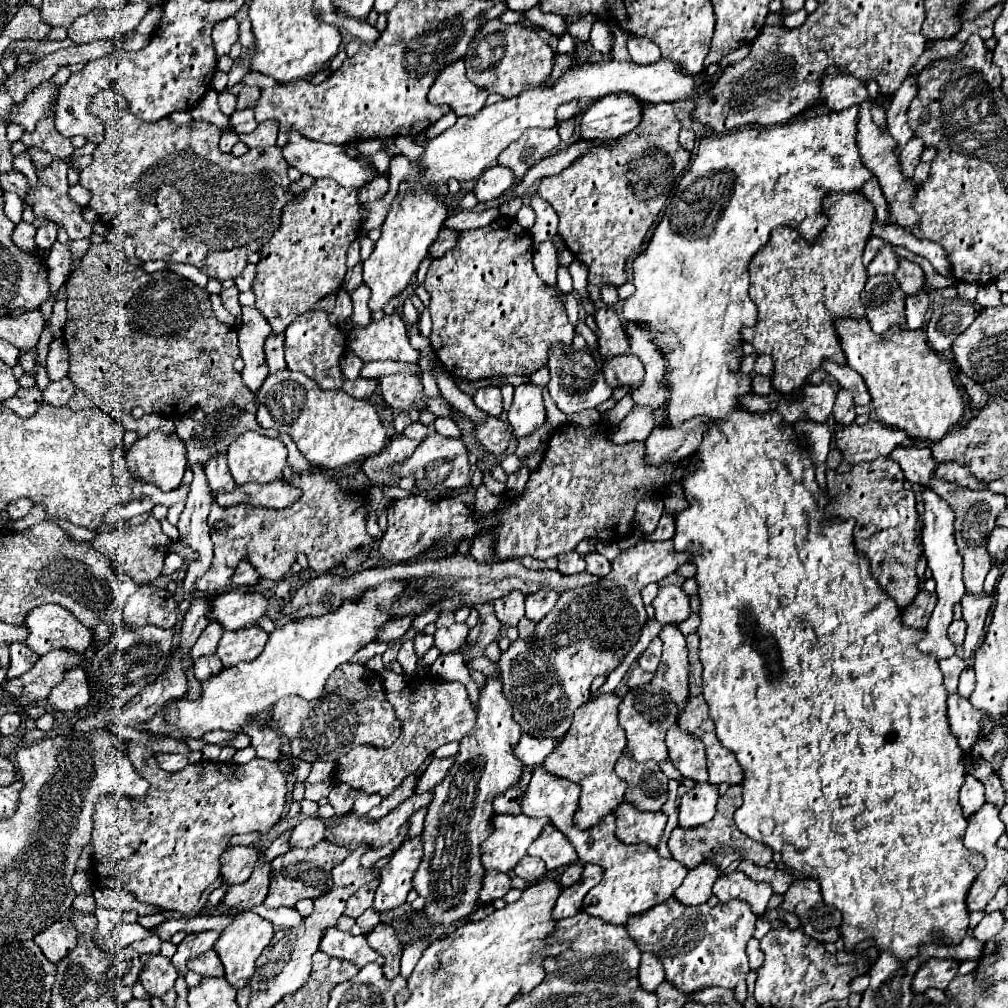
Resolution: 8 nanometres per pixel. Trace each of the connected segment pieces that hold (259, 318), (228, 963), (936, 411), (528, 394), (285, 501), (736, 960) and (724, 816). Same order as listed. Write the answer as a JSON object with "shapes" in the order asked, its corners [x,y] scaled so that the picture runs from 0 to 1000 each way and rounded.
{"shapes":[[[[240,305],[240,320],[236,324],[236,346],[242,356],[242,366],[238,368],[244,384],[256,390],[260,378],[266,374],[266,364],[262,358],[262,338],[266,334],[266,322],[262,313],[254,305]]],[[[240,904],[240,906],[234,906],[232,908],[232,914],[218,926],[216,934],[212,936],[212,943],[216,945],[220,957],[222,957],[222,971],[232,979],[232,981],[238,981],[242,977],[246,977],[244,973],[250,969],[252,965],[252,955],[254,955],[254,949],[260,945],[260,941],[268,936],[272,928],[272,922],[270,922],[270,916],[260,912],[258,908],[250,906],[250,904]]],[[[859,316],[829,318],[841,362],[851,368],[865,392],[869,412],[877,422],[901,430],[907,438],[933,438],[956,414],[956,396],[944,378],[942,362],[919,340],[917,328],[883,326],[881,334],[867,332]]],[[[514,382],[510,388],[510,400],[504,408],[504,420],[512,438],[526,434],[540,422],[540,402],[534,382]]],[[[282,475],[270,477],[266,481],[238,481],[230,489],[218,489],[216,501],[218,503],[230,503],[236,499],[246,499],[252,503],[264,503],[264,505],[282,505],[294,499],[300,493],[300,487],[292,481],[288,481]]],[[[665,890],[641,906],[627,908],[619,920],[635,943],[679,945],[673,949],[663,949],[661,973],[677,985],[687,987],[688,983],[704,977],[728,981],[732,973],[740,971],[744,965],[740,938],[748,930],[750,912],[752,908],[746,906],[744,898],[734,892],[712,896],[710,900],[702,900],[700,896],[688,900],[675,896],[671,890]]],[[[724,779],[722,785],[712,793],[712,805],[710,805],[708,813],[704,813],[702,816],[698,816],[694,820],[687,820],[687,822],[671,820],[663,830],[663,842],[665,842],[667,850],[671,854],[675,854],[677,858],[681,858],[681,862],[688,862],[690,858],[694,858],[698,852],[704,852],[704,850],[710,854],[710,858],[714,862],[720,862],[724,856],[734,854],[734,852],[742,852],[750,858],[760,858],[766,852],[766,842],[758,836],[746,834],[736,824],[732,824],[728,818],[726,809],[734,801],[734,795],[736,795],[736,781]]]]}

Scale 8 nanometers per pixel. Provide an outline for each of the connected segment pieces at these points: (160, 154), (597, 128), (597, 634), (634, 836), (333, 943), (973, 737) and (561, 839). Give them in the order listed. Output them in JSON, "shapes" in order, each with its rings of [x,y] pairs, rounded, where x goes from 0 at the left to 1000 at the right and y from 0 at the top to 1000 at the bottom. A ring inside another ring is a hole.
{"shapes":[[[[105,88],[99,94],[95,94],[91,98],[89,106],[91,106],[91,112],[95,112],[103,120],[105,132],[103,132],[103,140],[91,152],[93,160],[85,168],[81,168],[81,172],[79,172],[79,184],[91,191],[91,197],[89,197],[87,205],[97,211],[101,221],[105,221],[107,225],[123,227],[123,231],[127,231],[135,239],[135,255],[139,259],[161,257],[161,259],[167,259],[167,261],[188,261],[188,263],[194,263],[196,267],[200,267],[206,275],[212,275],[216,279],[234,277],[242,269],[246,253],[258,249],[270,237],[272,229],[278,225],[282,205],[290,199],[288,178],[286,178],[286,162],[280,156],[280,148],[278,146],[262,146],[262,148],[254,146],[254,148],[248,148],[240,156],[232,156],[230,152],[218,152],[216,138],[218,138],[220,132],[214,124],[202,122],[202,120],[188,120],[181,126],[175,126],[167,118],[161,118],[161,120],[155,120],[155,122],[139,120],[137,116],[131,116],[127,112],[127,108],[123,108],[123,100],[119,100],[119,96],[115,96],[115,92],[111,92],[111,88]]],[[[611,92],[591,100],[577,116],[577,138],[613,138],[637,122],[639,100],[625,92]]],[[[667,535],[663,537],[633,537],[627,545],[617,547],[607,557],[607,566],[603,572],[599,572],[595,578],[571,582],[565,586],[560,586],[550,600],[550,604],[532,620],[530,624],[530,636],[512,636],[504,642],[502,648],[498,648],[494,656],[494,664],[500,678],[500,689],[508,699],[508,711],[518,721],[520,727],[540,733],[550,731],[556,733],[567,717],[567,707],[585,693],[585,678],[593,670],[605,670],[623,650],[623,646],[633,638],[635,626],[639,618],[643,616],[639,598],[635,596],[635,586],[643,578],[649,578],[653,574],[659,574],[661,570],[669,568],[675,561],[685,557],[687,551],[683,547],[671,547],[667,541]],[[540,634],[544,634],[544,646],[540,650]]],[[[617,797],[611,803],[611,830],[617,836],[641,836],[643,840],[651,840],[659,828],[661,809],[659,807],[641,807],[629,803],[625,797]]],[[[333,920],[325,922],[317,934],[317,943],[341,951],[341,953],[349,953],[355,961],[361,959],[363,955],[375,955],[381,957],[381,949],[377,949],[365,936],[361,928],[349,930],[347,926],[339,926]]],[[[952,689],[940,691],[940,713],[942,723],[956,745],[964,745],[966,739],[980,733],[986,723],[986,715],[980,707],[964,701],[964,697]]],[[[550,818],[540,820],[540,826],[526,838],[524,848],[538,852],[544,864],[552,864],[573,854],[565,834]]]]}

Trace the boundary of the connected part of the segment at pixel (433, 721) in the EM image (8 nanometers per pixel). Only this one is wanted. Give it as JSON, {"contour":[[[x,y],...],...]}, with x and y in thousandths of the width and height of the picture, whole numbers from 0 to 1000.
{"contour":[[[427,670],[407,672],[403,684],[399,688],[385,688],[385,693],[389,695],[397,715],[401,717],[393,737],[385,743],[369,743],[367,739],[357,739],[335,753],[333,765],[333,773],[345,777],[349,783],[375,787],[379,791],[387,789],[399,777],[399,773],[411,767],[419,759],[419,755],[437,739],[458,735],[458,731],[468,725],[472,713],[472,705],[468,703],[462,682],[458,678],[437,676]]]}

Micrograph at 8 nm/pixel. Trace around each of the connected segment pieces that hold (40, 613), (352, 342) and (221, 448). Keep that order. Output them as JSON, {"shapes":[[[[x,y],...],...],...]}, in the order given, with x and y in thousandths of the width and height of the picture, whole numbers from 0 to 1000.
{"shapes":[[[[54,598],[32,604],[26,612],[26,620],[30,624],[26,640],[38,650],[52,644],[85,644],[87,636],[91,636],[91,624]]],[[[383,313],[379,318],[369,320],[365,326],[351,326],[345,332],[345,342],[353,354],[361,360],[367,358],[409,358],[415,360],[417,350],[409,346],[403,320],[397,313]]],[[[224,402],[220,406],[214,406],[212,410],[204,412],[200,418],[190,418],[187,412],[183,414],[177,414],[173,416],[175,420],[175,432],[183,438],[185,441],[185,455],[187,455],[187,463],[190,461],[204,461],[204,457],[208,453],[214,453],[214,451],[222,451],[228,443],[228,439],[232,436],[236,436],[240,430],[244,428],[256,428],[256,430],[262,430],[262,426],[256,422],[254,418],[254,412],[252,410],[246,410],[244,406],[238,406],[236,402]]]]}

